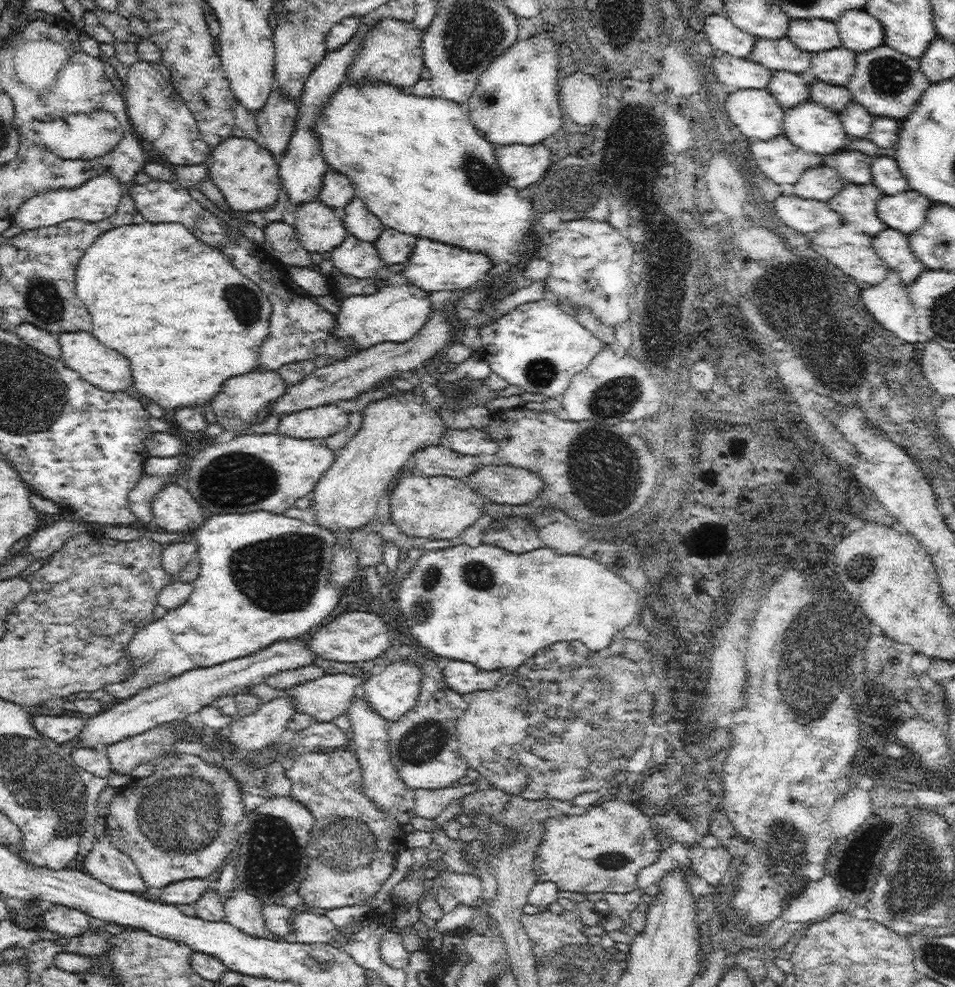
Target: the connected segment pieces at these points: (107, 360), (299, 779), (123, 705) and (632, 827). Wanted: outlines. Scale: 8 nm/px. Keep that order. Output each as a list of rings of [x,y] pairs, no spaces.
[[[80,331],[59,333],[57,339],[60,345],[61,359],[65,365],[78,372],[90,384],[110,392],[126,391],[132,386],[130,362],[122,354],[118,354],[116,350],[100,344],[92,334]]]
[[[346,744],[344,747],[329,749],[329,750],[314,750],[298,756],[298,759],[294,761],[290,769],[285,770],[285,776],[291,780],[292,790],[290,790],[290,798],[302,803],[306,809],[308,809],[314,817],[314,826],[310,834],[308,842],[306,842],[306,851],[308,851],[308,876],[306,880],[302,882],[297,891],[303,898],[302,904],[316,908],[340,908],[341,906],[352,906],[359,903],[367,902],[372,899],[374,894],[380,890],[382,883],[392,874],[394,867],[392,866],[392,860],[394,860],[398,852],[398,820],[388,815],[386,812],[382,812],[382,809],[376,807],[364,794],[362,789],[363,778],[362,769],[357,759],[356,752],[352,744]]]
[[[306,636],[300,639],[279,640],[258,650],[255,654],[222,664],[188,670],[186,673],[172,677],[172,680],[164,684],[158,683],[139,691],[129,700],[120,700],[111,709],[92,716],[85,721],[85,728],[75,744],[82,747],[95,747],[100,743],[114,744],[160,726],[182,722],[190,714],[200,713],[202,708],[211,706],[218,698],[250,691],[254,686],[264,684],[271,674],[312,665],[317,657],[310,649],[308,636]]]
[[[610,800],[591,807],[580,816],[544,820],[543,839],[533,860],[536,882],[549,880],[560,891],[582,893],[624,894],[638,889],[638,871],[658,860],[665,843],[655,838],[651,819],[632,804]]]

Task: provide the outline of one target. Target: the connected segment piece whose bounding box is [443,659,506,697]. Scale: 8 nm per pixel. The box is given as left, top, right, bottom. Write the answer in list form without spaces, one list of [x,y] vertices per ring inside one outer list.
[[[451,660],[443,670],[445,682],[459,694],[469,697],[478,690],[494,689],[505,670],[480,670],[470,662]]]

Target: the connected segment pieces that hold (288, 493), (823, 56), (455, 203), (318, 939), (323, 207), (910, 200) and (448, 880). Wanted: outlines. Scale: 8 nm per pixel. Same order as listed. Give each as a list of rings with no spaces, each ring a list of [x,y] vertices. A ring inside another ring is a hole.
[[[278,432],[225,436],[210,442],[194,458],[187,489],[201,507],[208,508],[213,514],[266,510],[283,515],[298,498],[312,492],[336,455],[337,451],[321,438],[292,438]]]
[[[839,46],[824,50],[812,58],[812,70],[818,80],[834,86],[847,85],[854,76],[856,53]]]
[[[347,79],[340,84],[340,88],[328,98],[322,116],[316,120],[316,133],[320,137],[322,153],[331,169],[347,176],[354,188],[355,196],[358,196],[367,206],[370,213],[376,215],[384,227],[392,228],[403,234],[414,235],[420,239],[430,239],[442,244],[456,246],[458,249],[468,252],[479,252],[485,254],[492,261],[493,266],[506,264],[508,272],[516,268],[520,262],[524,261],[528,242],[528,234],[537,230],[536,210],[532,200],[520,198],[520,194],[514,186],[511,186],[509,179],[502,173],[496,161],[494,144],[488,142],[480,131],[474,126],[469,117],[469,110],[460,103],[432,96],[430,98],[420,98],[409,91],[394,88],[385,82],[366,82],[366,84],[354,84]]]
[[[303,911],[292,919],[292,933],[299,944],[334,943],[336,926],[326,915]]]
[[[319,200],[294,207],[297,238],[310,252],[330,252],[346,240],[347,230],[339,212]]]
[[[914,190],[904,191],[892,196],[884,196],[878,202],[878,216],[888,227],[911,233],[918,230],[926,214],[935,202],[926,195]]]
[[[440,868],[438,883],[457,898],[458,902],[470,906],[482,897],[482,880],[468,873],[457,873]]]

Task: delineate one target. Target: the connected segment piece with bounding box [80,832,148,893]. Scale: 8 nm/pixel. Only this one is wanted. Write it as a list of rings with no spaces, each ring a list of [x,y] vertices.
[[[106,832],[97,833],[80,869],[116,890],[129,893],[148,890],[135,862],[112,845]]]

